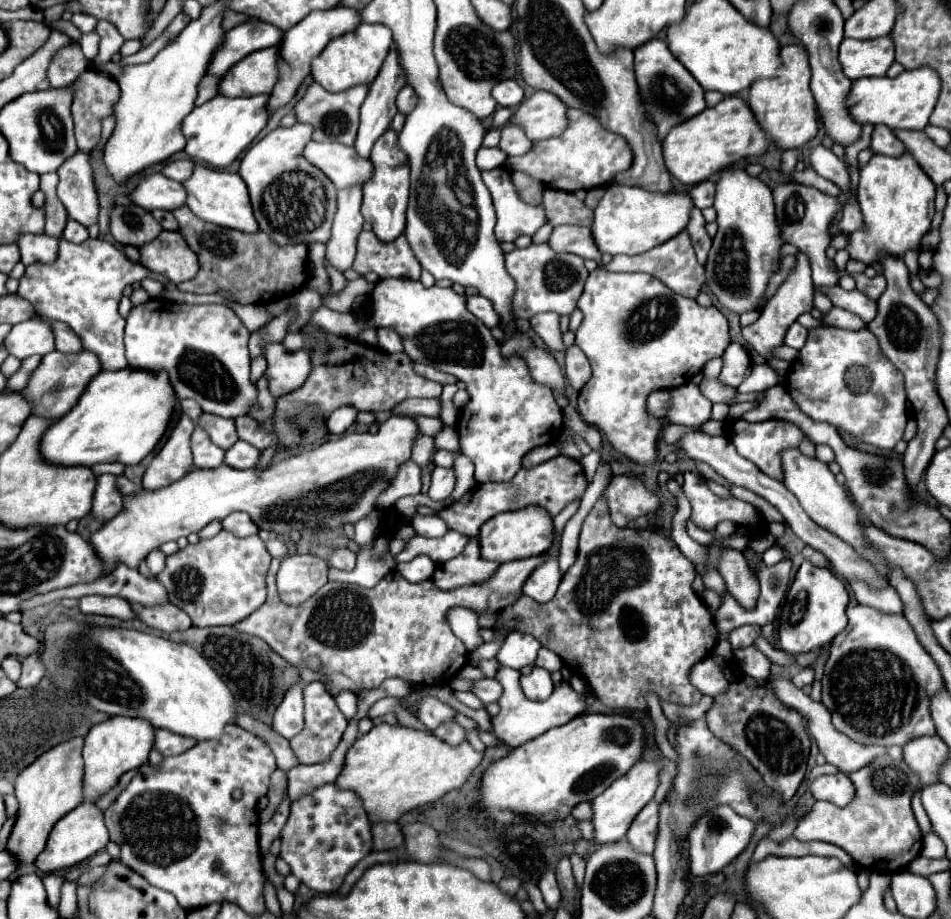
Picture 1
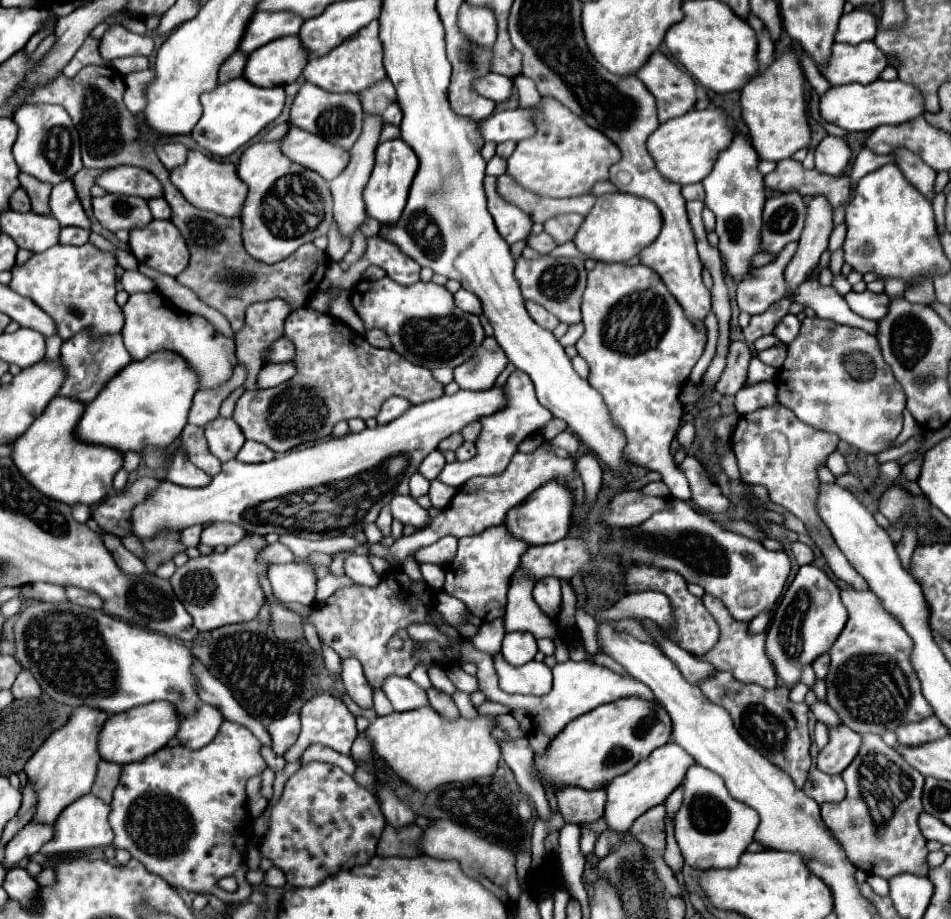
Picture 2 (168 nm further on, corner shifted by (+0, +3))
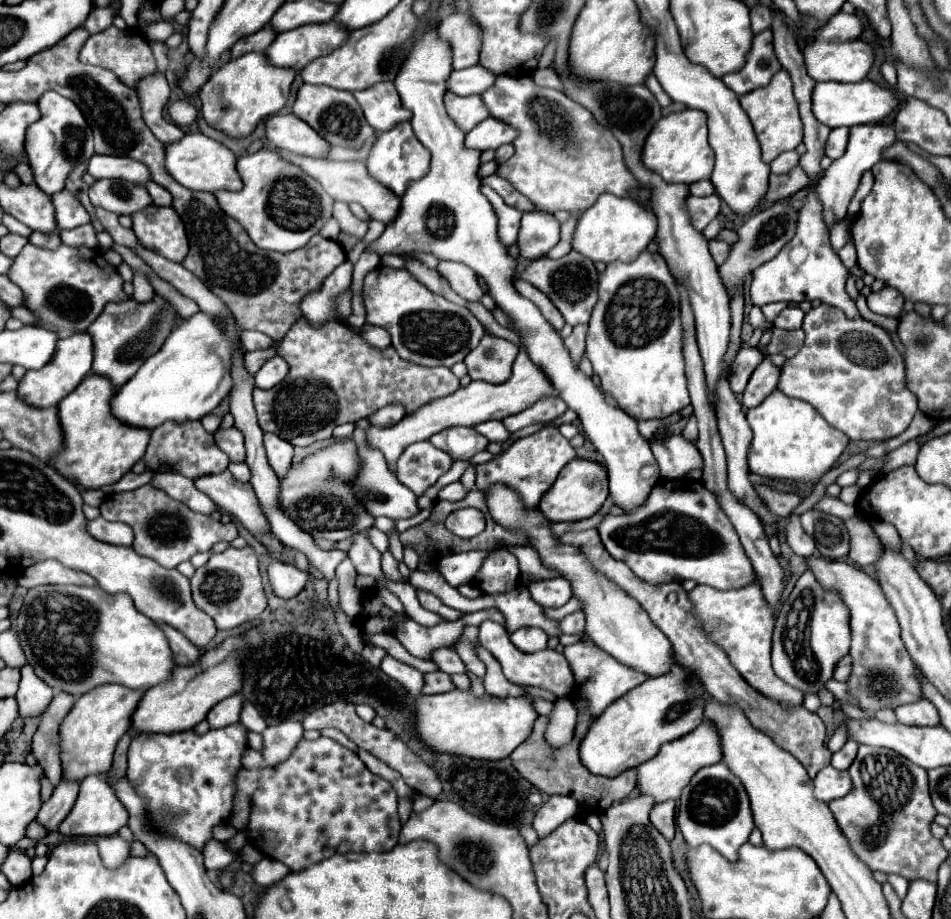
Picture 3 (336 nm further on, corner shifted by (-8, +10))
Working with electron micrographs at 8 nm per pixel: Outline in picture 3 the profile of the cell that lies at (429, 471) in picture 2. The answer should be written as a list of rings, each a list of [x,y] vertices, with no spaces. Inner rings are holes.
[[[424,440],[408,446],[400,454],[396,462],[396,476],[416,496],[422,496],[442,474],[450,470],[450,466],[450,454],[434,448],[428,440]]]

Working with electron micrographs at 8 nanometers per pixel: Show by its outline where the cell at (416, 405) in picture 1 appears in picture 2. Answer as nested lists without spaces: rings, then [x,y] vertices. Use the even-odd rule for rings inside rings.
[[[390,397],[390,399],[388,399],[384,405],[382,405],[380,413],[376,415],[378,425],[390,423],[392,419],[400,417],[402,413],[406,413],[406,411],[408,411],[408,407],[412,407],[412,403],[410,403],[408,399],[404,399],[404,397]]]

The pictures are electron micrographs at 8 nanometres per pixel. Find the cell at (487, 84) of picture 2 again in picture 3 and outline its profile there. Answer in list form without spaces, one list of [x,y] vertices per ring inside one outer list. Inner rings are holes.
[[[470,66],[464,70],[452,70],[450,78],[446,80],[448,92],[458,96],[470,96],[484,92],[490,84],[494,84],[494,72],[486,70],[484,66]]]

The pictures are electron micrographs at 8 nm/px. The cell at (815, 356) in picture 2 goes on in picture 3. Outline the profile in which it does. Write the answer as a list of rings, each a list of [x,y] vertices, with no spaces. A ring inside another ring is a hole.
[[[820,304],[804,316],[802,330],[806,334],[804,346],[794,358],[788,358],[780,368],[778,388],[786,396],[804,400],[810,406],[814,406],[830,426],[844,432],[850,440],[888,440],[908,428],[918,410],[918,404],[916,396],[906,388],[904,358],[900,356],[900,352],[892,344],[890,334],[884,328],[860,316],[846,318],[846,314],[840,312],[840,308]]]

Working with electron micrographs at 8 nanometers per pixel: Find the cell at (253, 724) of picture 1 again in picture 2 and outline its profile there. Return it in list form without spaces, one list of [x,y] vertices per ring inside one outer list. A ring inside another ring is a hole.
[[[196,661],[196,677],[200,677],[200,699],[202,699],[202,703],[214,705],[214,707],[224,715],[224,719],[248,727],[248,729],[256,735],[256,739],[258,739],[262,745],[272,747],[272,737],[270,737],[270,733],[266,731],[266,727],[264,727],[258,719],[254,719],[252,715],[248,715],[248,713],[238,705],[238,701],[232,697],[232,693],[228,691],[228,687],[224,687],[210,671],[208,671],[202,663],[198,663],[198,661]]]

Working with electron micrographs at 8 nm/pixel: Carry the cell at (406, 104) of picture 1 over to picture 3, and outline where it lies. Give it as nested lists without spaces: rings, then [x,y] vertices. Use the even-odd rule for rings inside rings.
[[[376,84],[356,92],[354,96],[364,112],[364,118],[376,132],[384,132],[394,124],[408,122],[412,118],[412,112],[402,106],[394,84]]]

